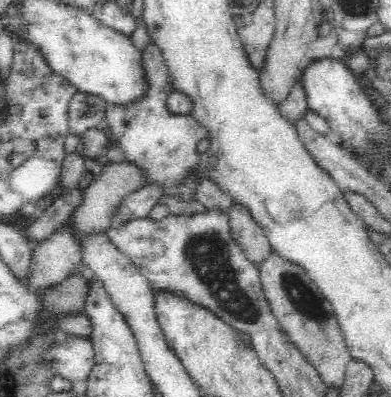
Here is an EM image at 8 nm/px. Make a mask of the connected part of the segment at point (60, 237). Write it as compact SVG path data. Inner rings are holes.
M57 232L49 240L33 248L33 281L39 289L63 279L66 275L77 274L75 263L81 261L80 249L75 240Z

